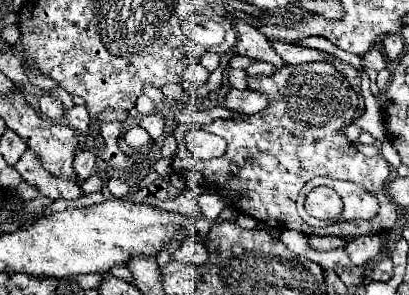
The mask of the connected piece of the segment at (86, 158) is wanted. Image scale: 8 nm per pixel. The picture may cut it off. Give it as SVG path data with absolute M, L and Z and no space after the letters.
M79 150L79 152L75 154L73 170L75 170L79 182L91 178L91 174L95 172L95 154L89 152L89 150Z

